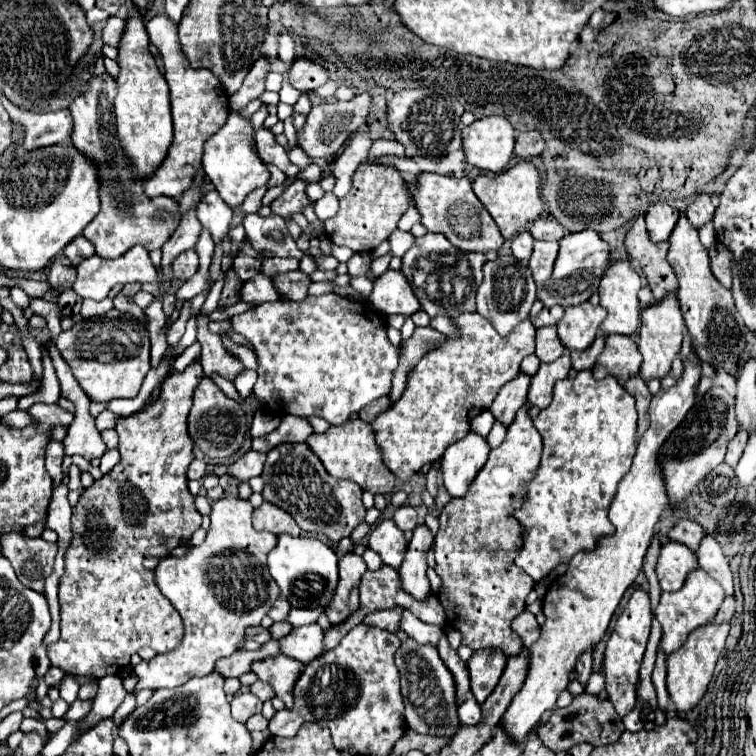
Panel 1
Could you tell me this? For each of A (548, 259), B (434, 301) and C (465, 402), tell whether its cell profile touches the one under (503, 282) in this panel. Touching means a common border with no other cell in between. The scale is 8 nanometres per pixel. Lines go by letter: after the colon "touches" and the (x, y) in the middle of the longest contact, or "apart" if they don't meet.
A: touches (531, 275)
B: touches (479, 286)
C: touches (495, 329)

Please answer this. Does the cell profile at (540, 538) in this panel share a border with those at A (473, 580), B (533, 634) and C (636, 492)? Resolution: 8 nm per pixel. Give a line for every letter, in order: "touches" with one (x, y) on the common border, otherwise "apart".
A: touches (523, 504)
B: apart
C: touches (608, 508)

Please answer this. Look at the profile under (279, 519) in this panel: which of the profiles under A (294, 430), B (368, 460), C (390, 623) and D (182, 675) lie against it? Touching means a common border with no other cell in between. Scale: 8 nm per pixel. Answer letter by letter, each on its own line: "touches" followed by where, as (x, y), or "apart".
A: apart
B: apart
C: apart
D: touches (260, 530)

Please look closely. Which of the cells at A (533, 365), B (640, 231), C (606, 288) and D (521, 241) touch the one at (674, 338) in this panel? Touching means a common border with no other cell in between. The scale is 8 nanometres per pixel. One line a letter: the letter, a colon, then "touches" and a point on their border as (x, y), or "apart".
A: apart
B: touches (665, 297)
C: touches (640, 321)
D: apart

